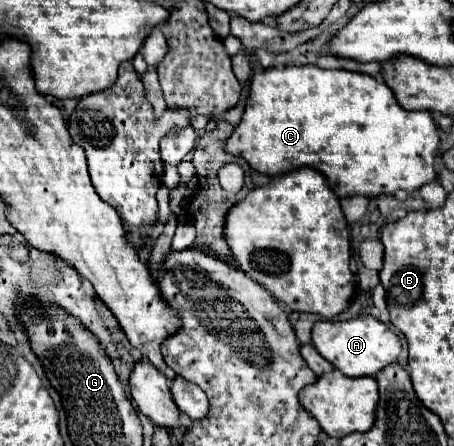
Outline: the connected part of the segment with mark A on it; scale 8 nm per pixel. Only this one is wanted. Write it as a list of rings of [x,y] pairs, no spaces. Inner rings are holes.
[[[353,317],[347,321],[319,321],[313,327],[315,349],[333,363],[347,377],[375,377],[383,367],[397,361],[401,353],[401,339],[383,321],[375,317]]]

